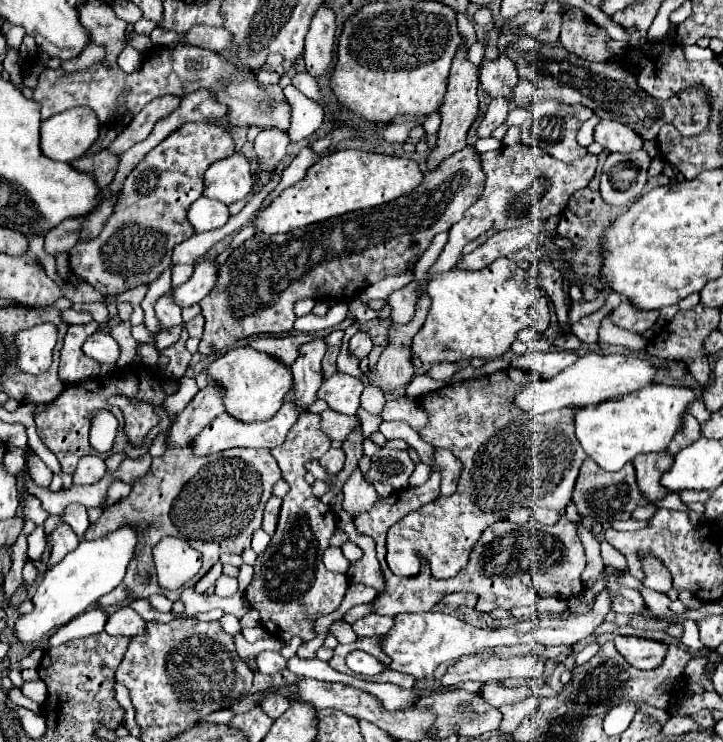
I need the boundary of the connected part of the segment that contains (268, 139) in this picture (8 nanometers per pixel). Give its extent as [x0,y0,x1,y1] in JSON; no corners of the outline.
[252,128,290,194]

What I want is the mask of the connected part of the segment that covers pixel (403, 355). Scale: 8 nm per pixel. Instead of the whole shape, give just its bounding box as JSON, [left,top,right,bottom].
[368,292,430,392]

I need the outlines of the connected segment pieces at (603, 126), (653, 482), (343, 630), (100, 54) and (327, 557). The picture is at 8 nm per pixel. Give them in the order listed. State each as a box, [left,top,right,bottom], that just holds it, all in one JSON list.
[[594,118,644,152],[632,450,672,502],[330,622,358,644],[62,44,104,72],[322,546,350,572]]

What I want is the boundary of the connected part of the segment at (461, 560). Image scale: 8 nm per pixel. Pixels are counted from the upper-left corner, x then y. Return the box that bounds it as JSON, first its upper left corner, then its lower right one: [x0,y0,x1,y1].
[386,368,586,578]

